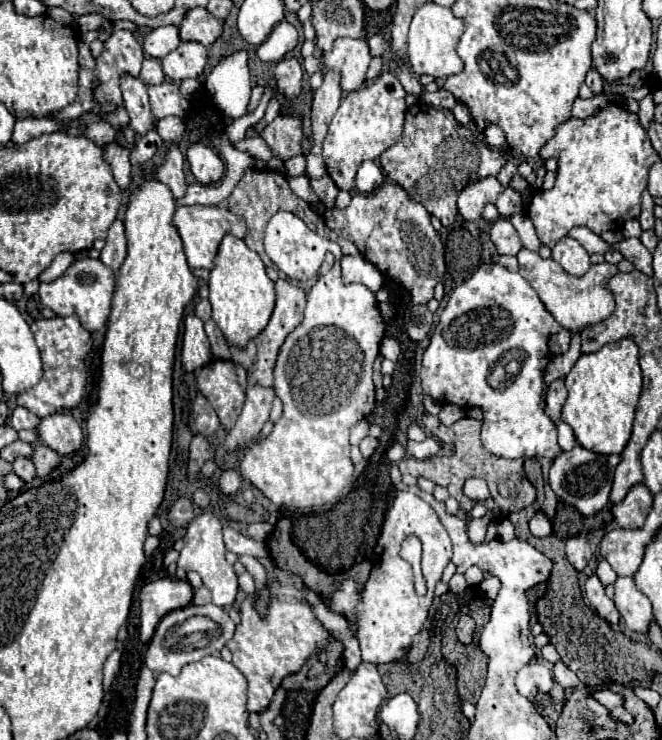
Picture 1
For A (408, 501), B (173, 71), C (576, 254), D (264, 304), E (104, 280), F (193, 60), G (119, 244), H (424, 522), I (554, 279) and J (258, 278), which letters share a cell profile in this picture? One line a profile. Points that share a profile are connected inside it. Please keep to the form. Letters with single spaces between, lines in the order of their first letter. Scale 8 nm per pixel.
A H
B F
C
D J
E
G
I

